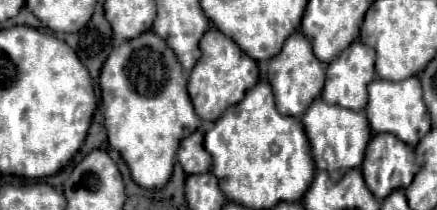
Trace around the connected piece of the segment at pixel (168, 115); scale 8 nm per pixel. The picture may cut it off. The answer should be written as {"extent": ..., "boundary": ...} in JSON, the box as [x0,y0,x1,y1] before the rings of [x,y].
{"extent":[100,31,200,189],"boundary":[[[152,31],[114,47],[100,71],[102,111],[108,143],[130,167],[132,179],[144,189],[160,189],[172,175],[178,143],[200,127],[188,91],[186,73],[174,51]]]}

